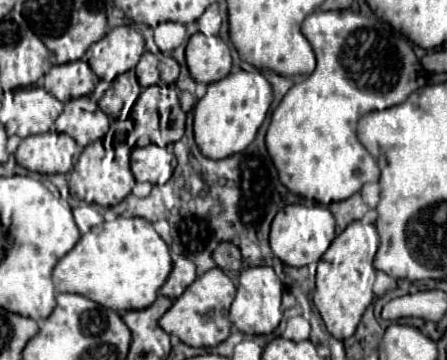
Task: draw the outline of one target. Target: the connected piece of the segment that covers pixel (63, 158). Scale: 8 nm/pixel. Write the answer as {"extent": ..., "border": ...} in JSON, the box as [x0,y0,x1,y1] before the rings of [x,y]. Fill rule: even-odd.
{"extent":[16,130,76,174],"border":[[[56,130],[28,136],[16,150],[16,162],[38,174],[66,174],[74,168],[76,142],[68,134]]]}

